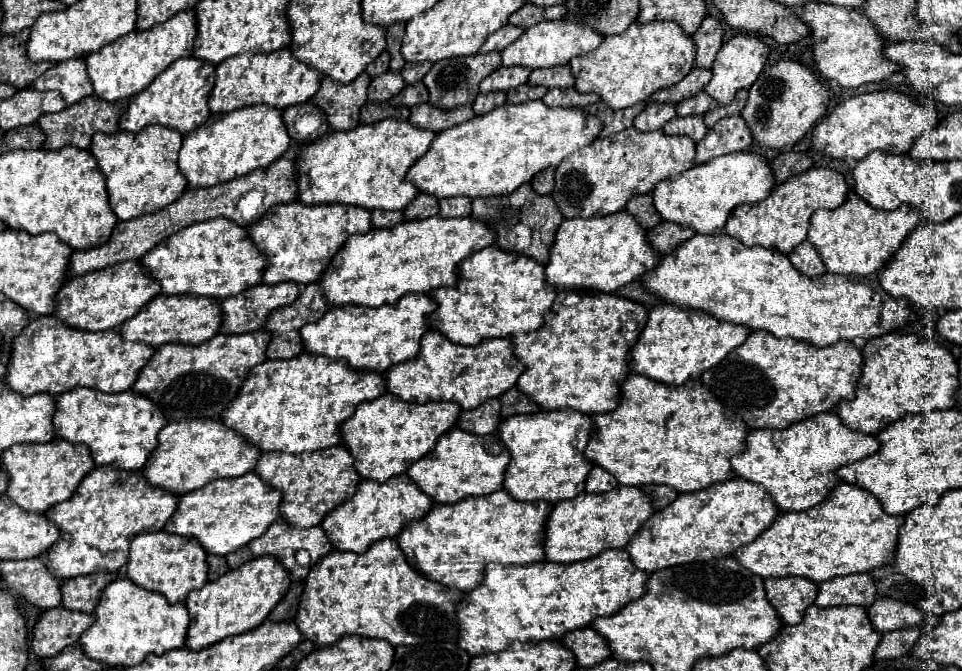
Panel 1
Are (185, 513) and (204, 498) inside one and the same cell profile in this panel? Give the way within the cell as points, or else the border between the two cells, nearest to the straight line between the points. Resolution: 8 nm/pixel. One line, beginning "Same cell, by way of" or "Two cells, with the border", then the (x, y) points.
Same cell, by way of (196, 514)

